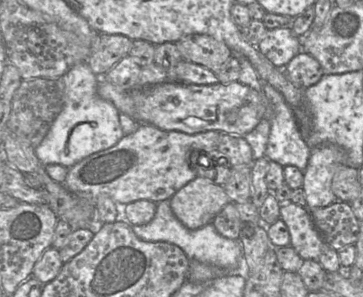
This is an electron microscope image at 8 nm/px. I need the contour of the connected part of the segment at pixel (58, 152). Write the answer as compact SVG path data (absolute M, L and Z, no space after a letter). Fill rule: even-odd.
M87 62L74 65L61 79L64 83L62 110L42 142L34 148L46 173L59 184L64 183L71 166L89 155L114 146L125 135L119 121L120 112L111 102L98 96L99 77L92 72Z

